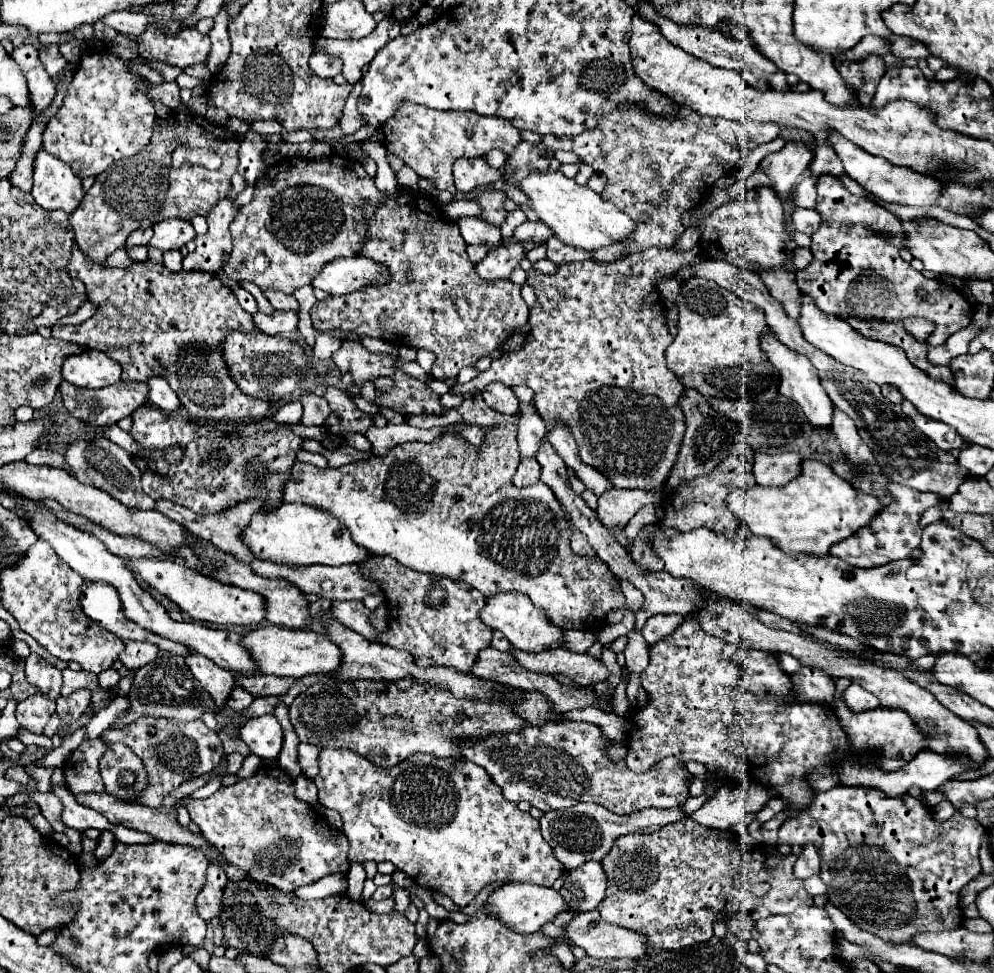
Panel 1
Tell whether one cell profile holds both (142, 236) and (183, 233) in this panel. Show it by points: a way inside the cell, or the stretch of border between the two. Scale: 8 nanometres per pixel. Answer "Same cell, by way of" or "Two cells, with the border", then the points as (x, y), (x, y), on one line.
Two cells, with the border (149, 244), (150, 239), (152, 239), (153, 237), (152, 225)

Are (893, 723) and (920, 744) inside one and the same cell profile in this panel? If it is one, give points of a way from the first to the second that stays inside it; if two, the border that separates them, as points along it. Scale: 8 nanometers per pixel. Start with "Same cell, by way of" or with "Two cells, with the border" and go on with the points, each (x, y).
Same cell, by way of (904, 733)

